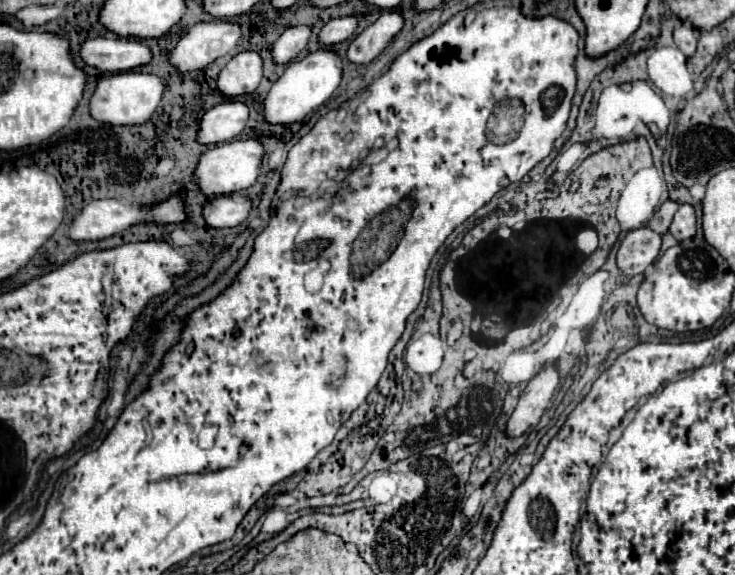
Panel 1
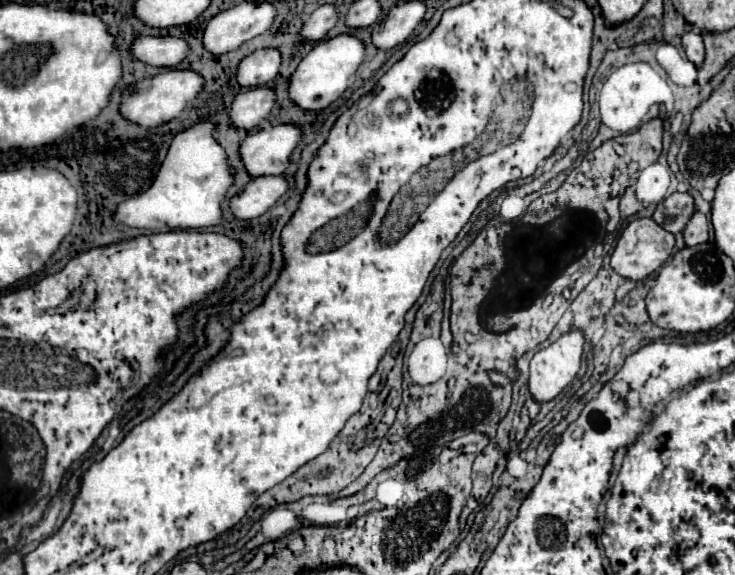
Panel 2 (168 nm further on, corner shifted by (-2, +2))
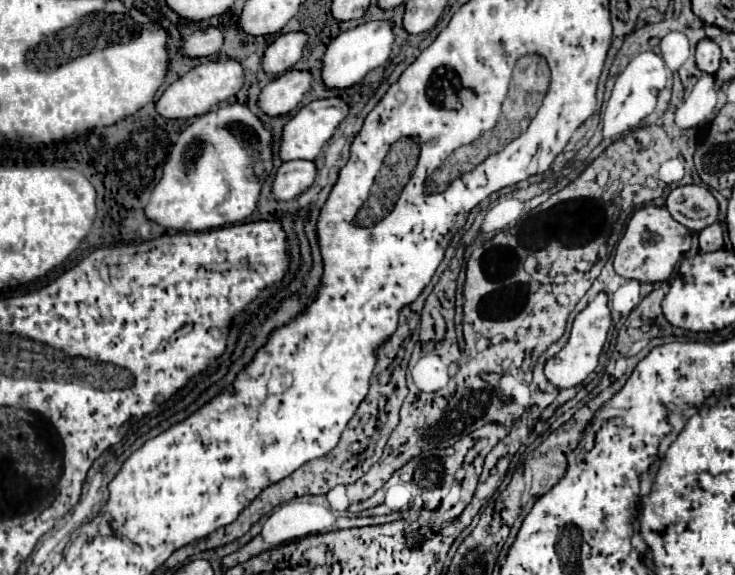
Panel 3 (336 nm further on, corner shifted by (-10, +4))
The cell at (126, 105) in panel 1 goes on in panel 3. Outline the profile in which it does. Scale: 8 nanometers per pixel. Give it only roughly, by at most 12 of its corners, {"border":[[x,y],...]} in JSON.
{"border":[[204,62],[156,102],[164,118],[192,118],[236,96],[244,68]]}

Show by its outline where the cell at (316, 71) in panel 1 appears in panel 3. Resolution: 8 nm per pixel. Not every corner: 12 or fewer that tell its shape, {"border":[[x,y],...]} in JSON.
{"border":[[366,22],[324,54],[328,88],[350,88],[382,66],[394,24]]}

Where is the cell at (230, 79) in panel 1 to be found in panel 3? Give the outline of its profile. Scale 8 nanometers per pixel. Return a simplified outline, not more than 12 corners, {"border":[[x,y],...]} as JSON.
{"border":[[306,32],[278,36],[264,52],[264,70],[284,74],[302,58]]}

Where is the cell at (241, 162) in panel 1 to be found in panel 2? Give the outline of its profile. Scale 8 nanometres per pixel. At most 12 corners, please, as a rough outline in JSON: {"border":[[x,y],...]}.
{"border":[[274,126],[248,136],[240,158],[250,178],[278,176],[302,130]]}

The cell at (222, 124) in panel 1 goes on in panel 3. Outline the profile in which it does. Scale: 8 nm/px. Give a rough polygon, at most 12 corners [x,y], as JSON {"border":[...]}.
{"border":[[288,70],[260,94],[268,116],[296,110],[312,88],[308,70]]}

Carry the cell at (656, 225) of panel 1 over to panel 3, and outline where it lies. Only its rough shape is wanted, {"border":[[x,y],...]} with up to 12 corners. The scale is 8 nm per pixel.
{"border":[[678,186],[666,198],[674,220],[702,230],[718,220],[704,186]]}

